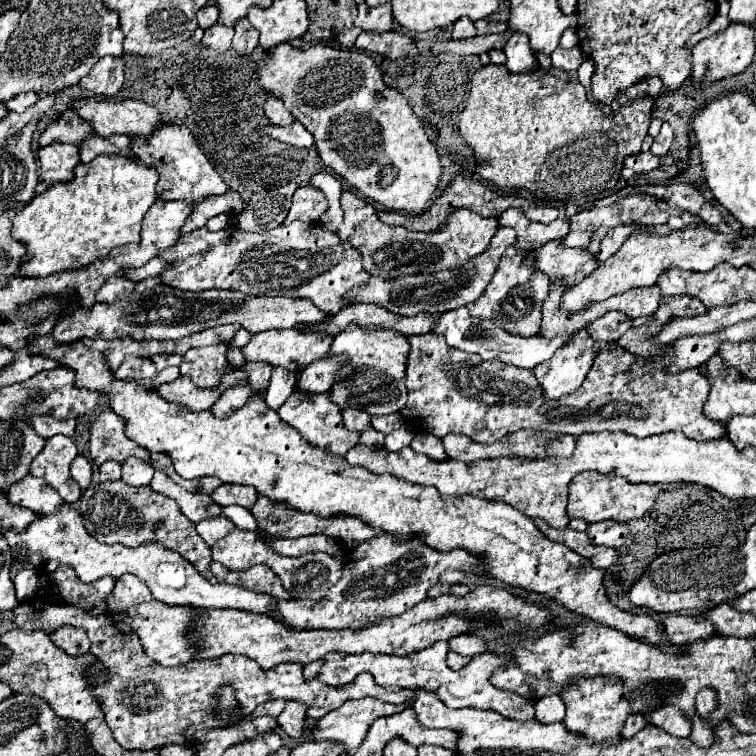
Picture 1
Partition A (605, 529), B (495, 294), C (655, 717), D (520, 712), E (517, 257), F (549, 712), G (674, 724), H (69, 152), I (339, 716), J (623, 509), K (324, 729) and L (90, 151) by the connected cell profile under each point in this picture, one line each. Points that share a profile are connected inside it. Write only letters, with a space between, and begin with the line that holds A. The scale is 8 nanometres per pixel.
A
B E
C G
D
F
H
I K
J
L

